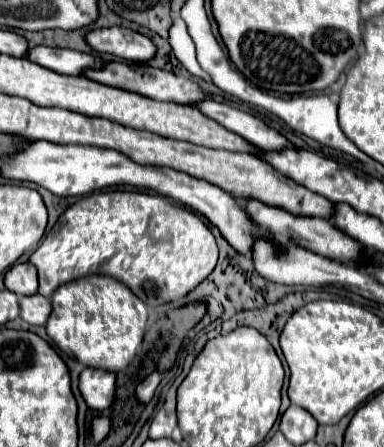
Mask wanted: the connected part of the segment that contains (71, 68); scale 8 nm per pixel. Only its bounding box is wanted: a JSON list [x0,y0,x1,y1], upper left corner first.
[26,45,102,75]

